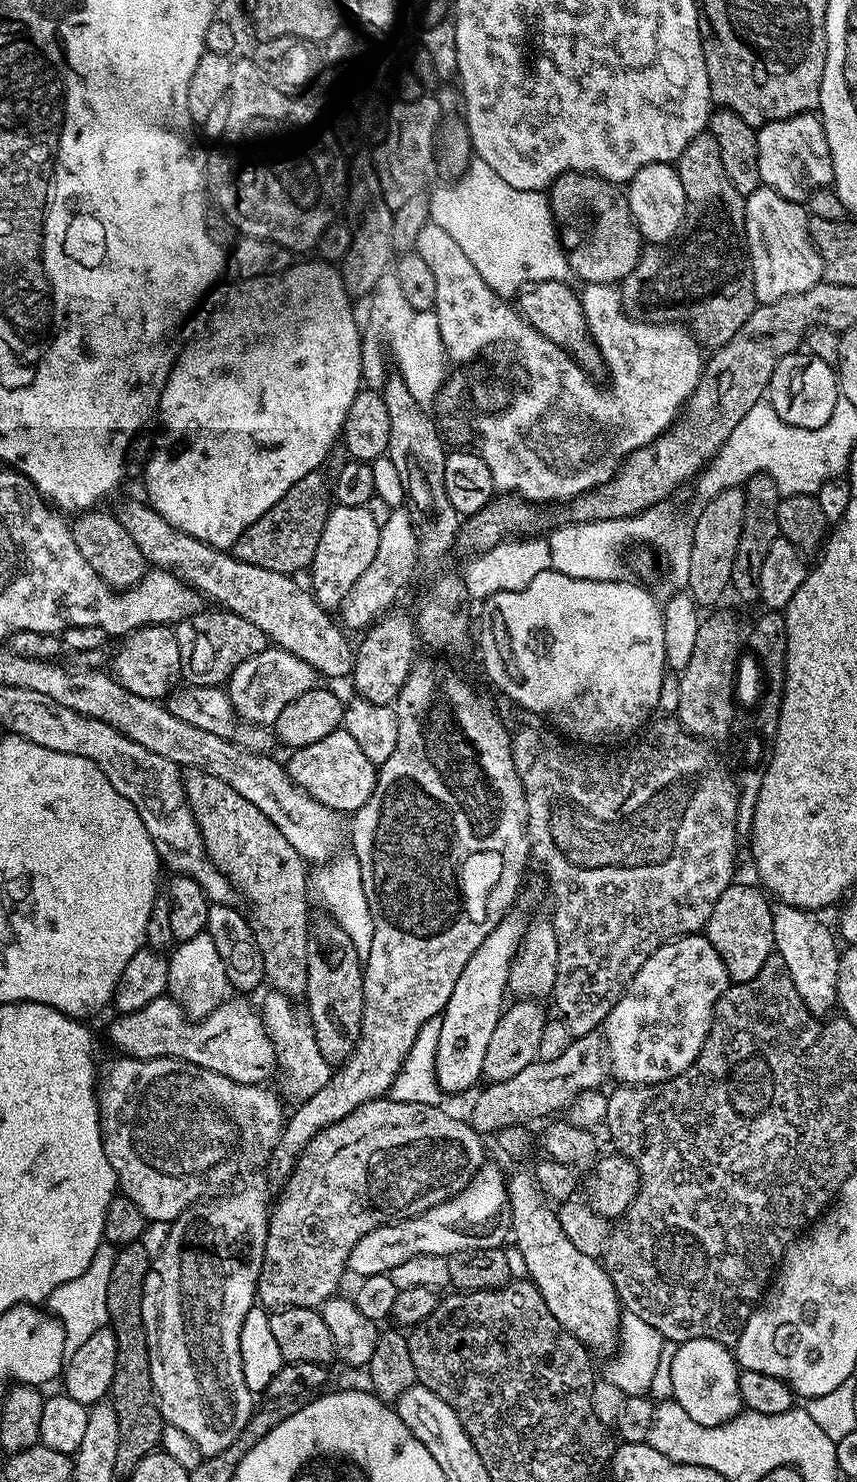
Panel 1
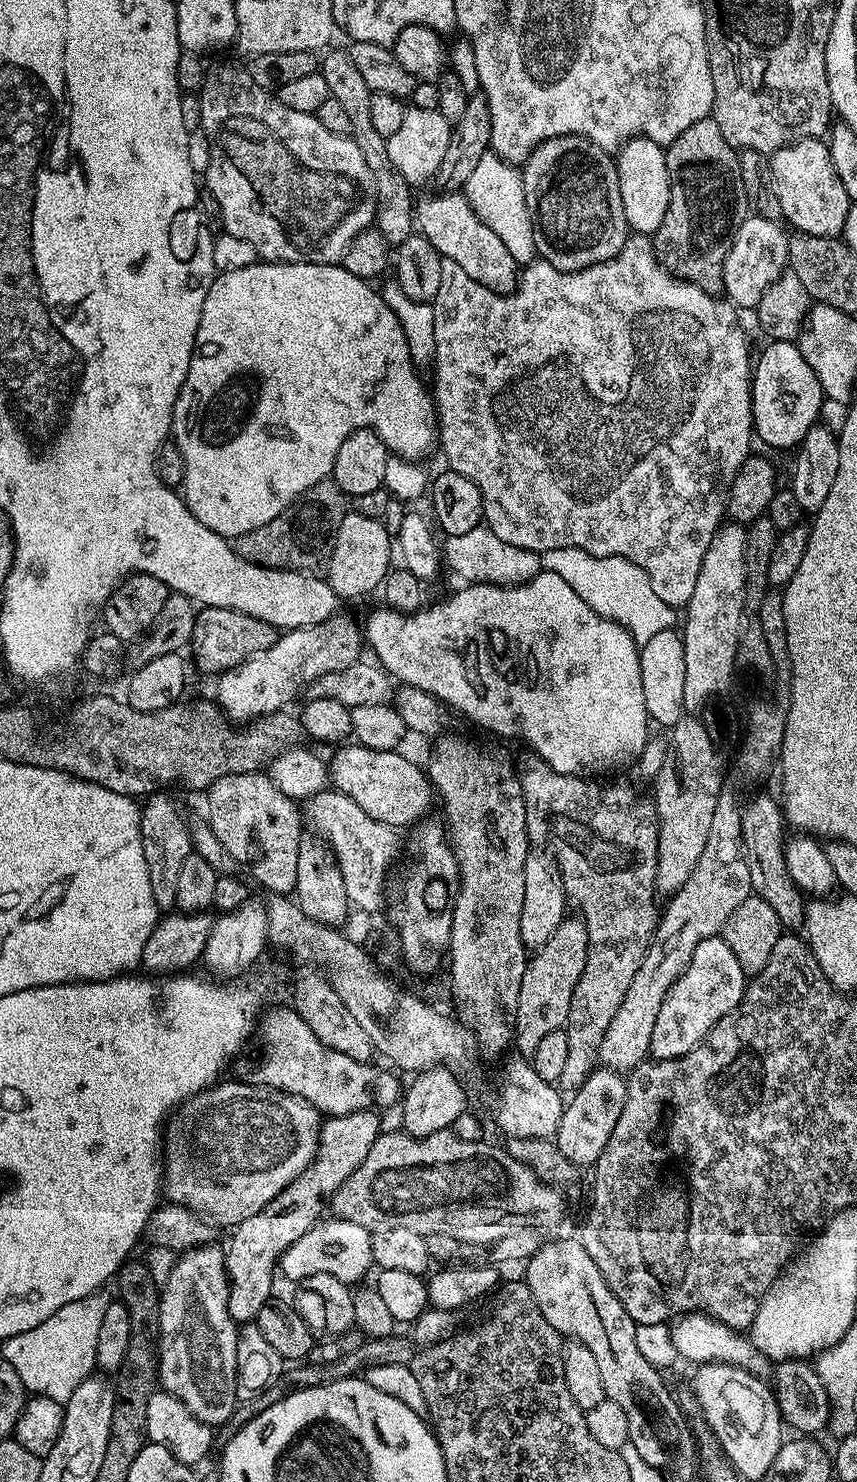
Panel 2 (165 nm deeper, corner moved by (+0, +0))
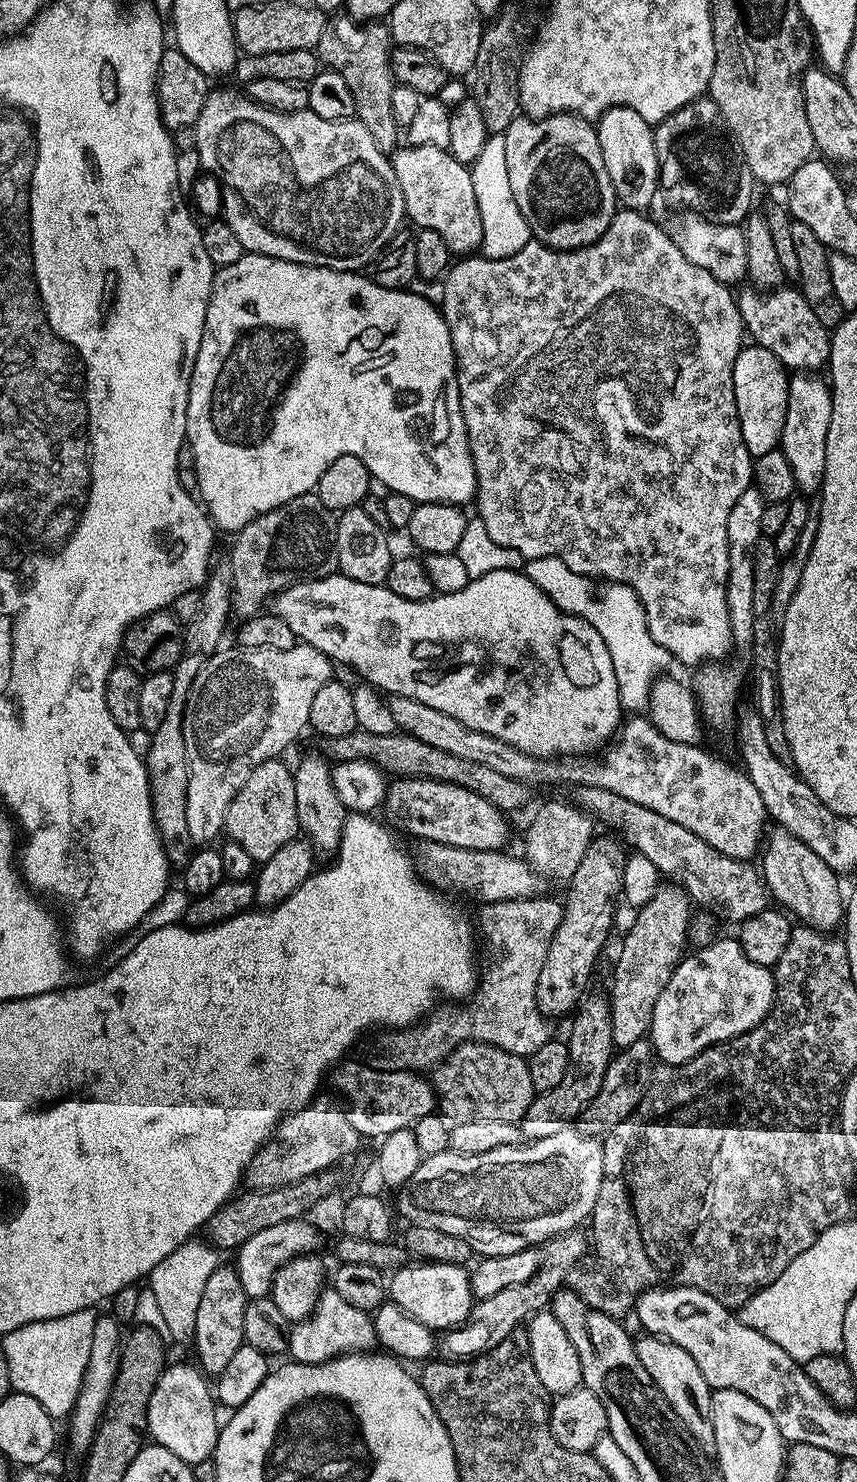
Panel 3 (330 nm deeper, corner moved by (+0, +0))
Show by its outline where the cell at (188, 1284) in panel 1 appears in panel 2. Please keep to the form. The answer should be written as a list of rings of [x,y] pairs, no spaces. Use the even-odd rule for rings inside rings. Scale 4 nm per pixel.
[[[215,1243],[203,1244],[183,1253],[170,1276],[160,1288],[160,1371],[158,1384],[169,1392],[194,1418],[203,1424],[219,1426],[234,1414],[236,1399],[236,1359],[238,1358],[238,1325],[228,1309],[228,1271],[224,1265],[224,1248]]]

